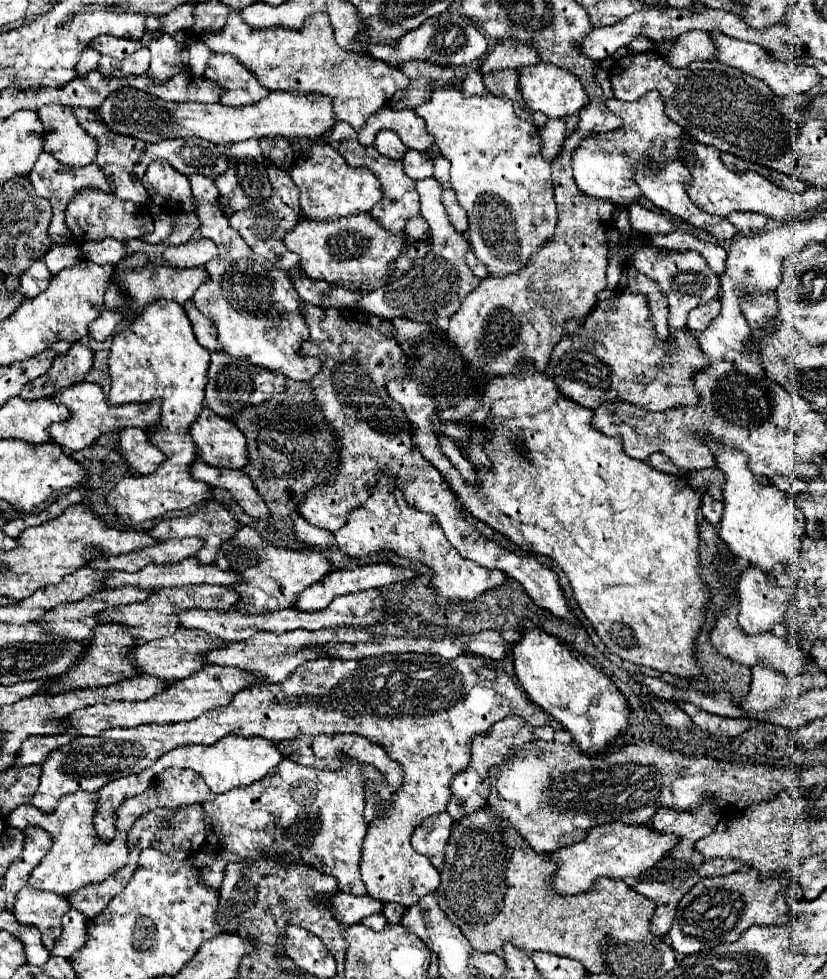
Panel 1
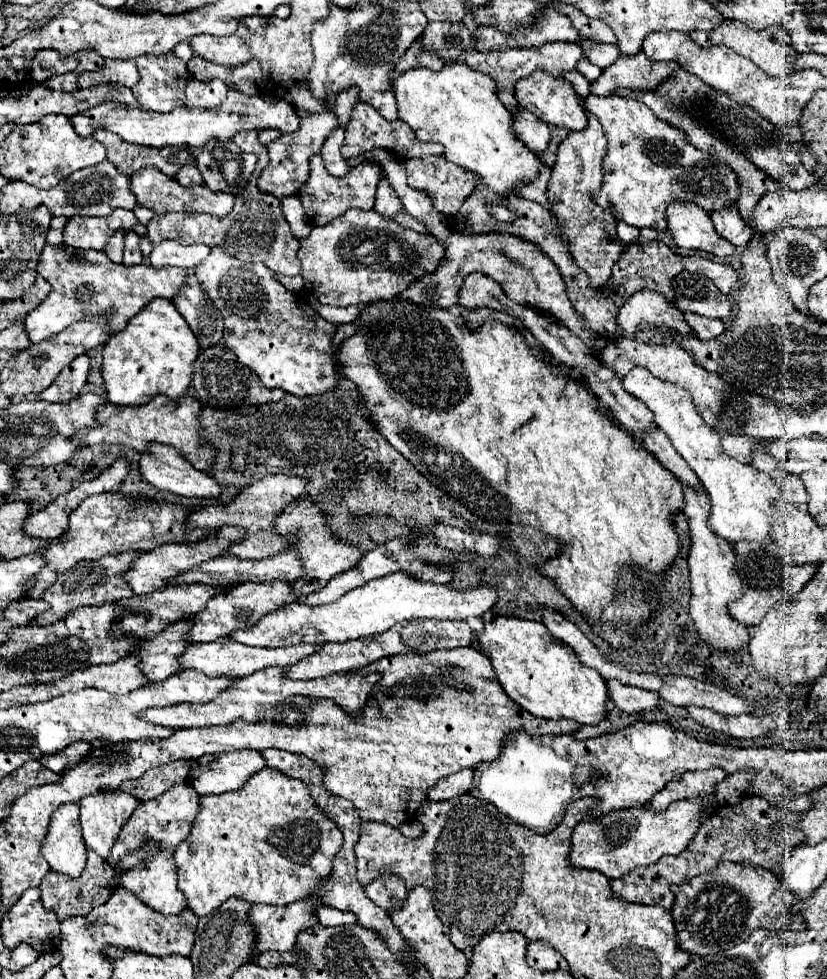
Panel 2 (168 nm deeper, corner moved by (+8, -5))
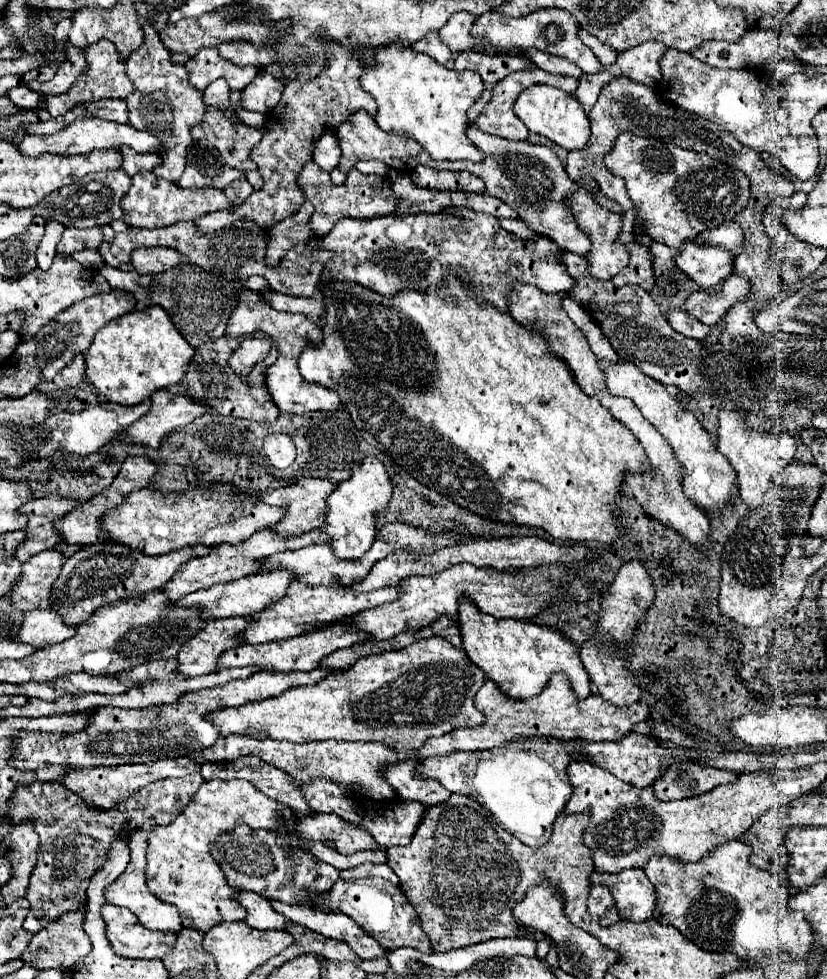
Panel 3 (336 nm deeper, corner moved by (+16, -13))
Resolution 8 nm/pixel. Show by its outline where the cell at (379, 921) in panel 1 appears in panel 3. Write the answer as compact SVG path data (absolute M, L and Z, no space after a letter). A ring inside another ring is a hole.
M240 892L236 896L236 900L242 904L242 908L246 910L246 918L244 922L248 922L248 926L256 928L256 930L268 930L268 928L278 928L282 930L286 924L290 924L284 916L276 914L270 906L270 900L260 896L260 894L252 894L252 892Z

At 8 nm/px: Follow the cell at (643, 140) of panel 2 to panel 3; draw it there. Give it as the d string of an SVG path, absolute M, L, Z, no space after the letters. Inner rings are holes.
M620 134L612 152L604 158L608 170L626 180L628 196L638 212L634 234L646 232L652 240L672 248L696 240L700 232L720 226L748 204L750 180L742 170L694 150L684 150L660 140L644 140ZM644 224L644 230L638 226Z

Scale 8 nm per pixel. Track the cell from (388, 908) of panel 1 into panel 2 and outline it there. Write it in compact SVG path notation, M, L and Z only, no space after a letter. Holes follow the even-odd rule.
M384 874L378 880L374 880L372 884L368 884L366 888L368 898L378 904L380 908L384 908L386 912L396 912L402 908L404 900L406 900L406 888L404 882L398 876L390 876Z

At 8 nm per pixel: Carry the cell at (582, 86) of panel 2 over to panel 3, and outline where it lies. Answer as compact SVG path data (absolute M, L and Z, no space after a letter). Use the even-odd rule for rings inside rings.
M530 68L530 70L518 70L518 72L512 72L510 76L506 76L498 86L496 90L492 92L492 100L486 104L484 112L480 114L480 118L476 120L476 126L486 130L488 134L494 134L494 136L500 136L500 138L506 138L506 140L526 140L528 138L528 128L524 126L523 122L512 114L512 106L514 106L514 100L516 96L532 86L532 84L548 84L548 86L554 86L554 88L560 88L568 94L572 94L576 90L576 78L560 78L556 74L548 74L540 68Z

